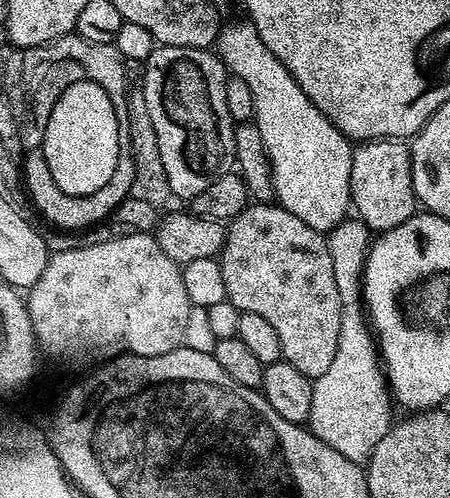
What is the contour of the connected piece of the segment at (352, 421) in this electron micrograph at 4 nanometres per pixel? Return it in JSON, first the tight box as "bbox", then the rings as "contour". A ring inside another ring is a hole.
{"bbox":[309,219,393,462],"contour":[[[344,219],[326,234],[329,256],[333,259],[333,276],[337,295],[341,295],[341,335],[339,350],[325,375],[313,381],[313,411],[309,428],[345,459],[366,462],[373,447],[391,430],[393,398],[383,371],[376,338],[369,328],[363,308],[363,263],[369,248],[369,230],[358,219]]]}

